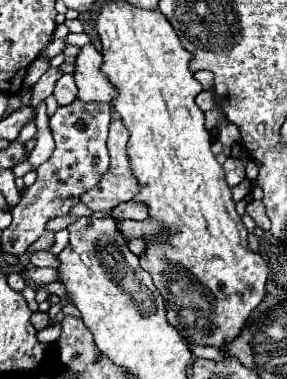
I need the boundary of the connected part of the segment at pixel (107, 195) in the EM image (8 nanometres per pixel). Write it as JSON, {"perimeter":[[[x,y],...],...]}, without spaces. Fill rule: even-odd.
{"perimeter":[[[113,120],[109,124],[109,170],[101,176],[95,188],[83,192],[81,202],[87,204],[93,212],[97,210],[113,210],[121,202],[133,200],[137,194],[137,178],[131,172],[129,156],[127,156],[127,140],[129,130],[121,124],[121,120]]]}

